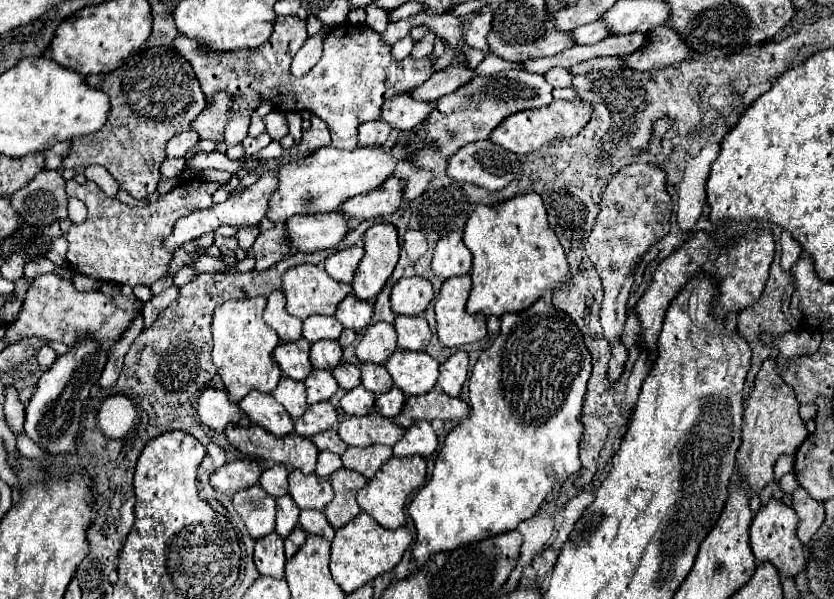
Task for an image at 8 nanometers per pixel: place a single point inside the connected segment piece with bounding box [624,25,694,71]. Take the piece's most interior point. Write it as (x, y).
(667, 48)

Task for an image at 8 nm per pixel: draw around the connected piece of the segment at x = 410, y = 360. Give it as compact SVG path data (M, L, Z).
M398 349L390 355L386 369L394 381L394 387L407 396L428 393L438 379L438 361L428 353Z

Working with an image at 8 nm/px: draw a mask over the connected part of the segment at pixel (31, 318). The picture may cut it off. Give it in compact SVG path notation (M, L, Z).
M54 273L40 275L28 289L26 301L22 303L22 309L14 323L6 329L6 341L16 343L24 337L40 337L40 339L52 339L60 341L64 345L74 347L74 343L80 337L92 337L100 343L114 343L120 339L120 335L130 327L130 323L140 315L142 301L132 295L104 295L102 291L86 291L80 293L74 289L72 281L64 281L56 277Z

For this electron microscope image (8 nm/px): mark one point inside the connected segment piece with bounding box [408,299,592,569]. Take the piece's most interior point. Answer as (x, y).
(520, 440)

